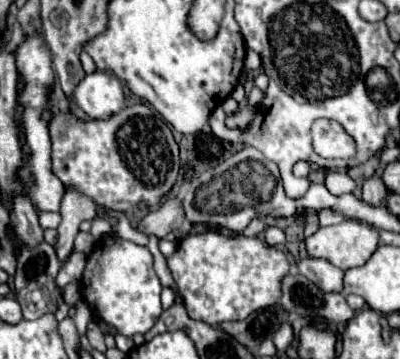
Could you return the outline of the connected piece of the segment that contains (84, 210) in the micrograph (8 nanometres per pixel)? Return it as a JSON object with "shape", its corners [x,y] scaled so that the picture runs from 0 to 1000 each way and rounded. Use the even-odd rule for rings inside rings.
{"shape":[[[183,521],[163,526],[163,549],[153,560],[153,627],[148,627],[148,660],[138,677],[138,699],[153,727],[168,727],[183,699],[188,655],[198,649],[198,621],[213,610],[233,610],[248,593],[248,571],[233,565],[218,543],[203,543]]]}

